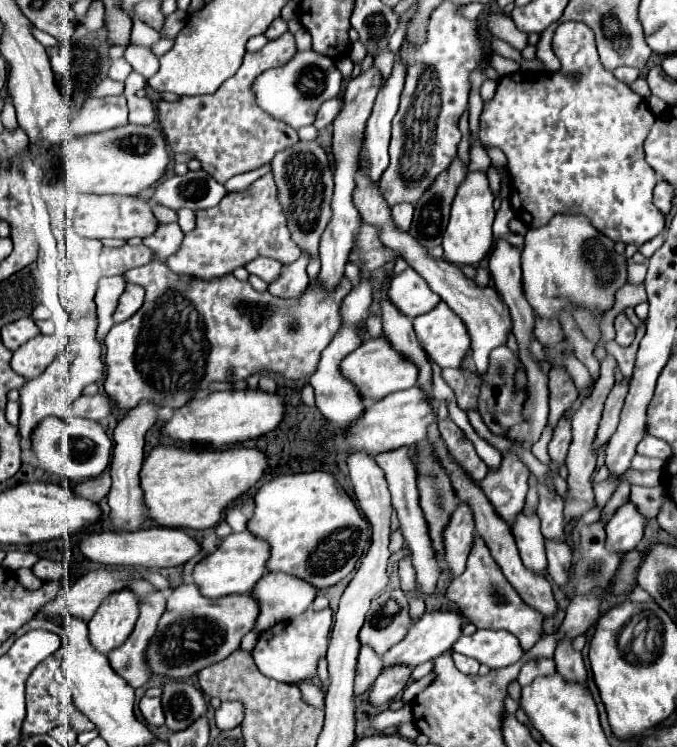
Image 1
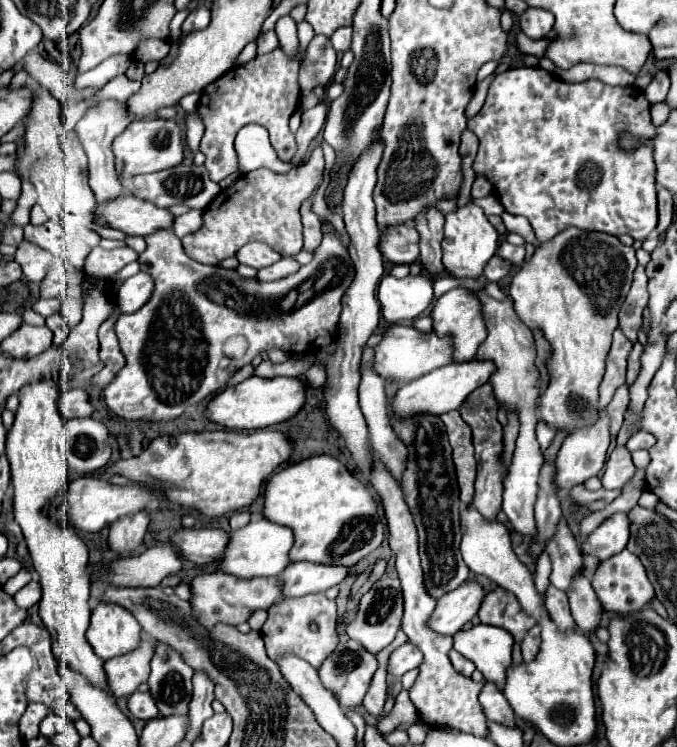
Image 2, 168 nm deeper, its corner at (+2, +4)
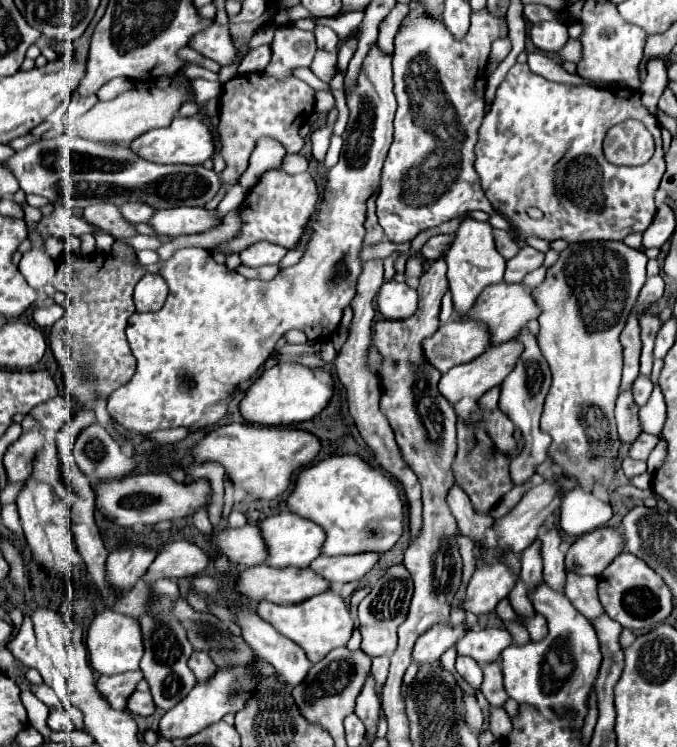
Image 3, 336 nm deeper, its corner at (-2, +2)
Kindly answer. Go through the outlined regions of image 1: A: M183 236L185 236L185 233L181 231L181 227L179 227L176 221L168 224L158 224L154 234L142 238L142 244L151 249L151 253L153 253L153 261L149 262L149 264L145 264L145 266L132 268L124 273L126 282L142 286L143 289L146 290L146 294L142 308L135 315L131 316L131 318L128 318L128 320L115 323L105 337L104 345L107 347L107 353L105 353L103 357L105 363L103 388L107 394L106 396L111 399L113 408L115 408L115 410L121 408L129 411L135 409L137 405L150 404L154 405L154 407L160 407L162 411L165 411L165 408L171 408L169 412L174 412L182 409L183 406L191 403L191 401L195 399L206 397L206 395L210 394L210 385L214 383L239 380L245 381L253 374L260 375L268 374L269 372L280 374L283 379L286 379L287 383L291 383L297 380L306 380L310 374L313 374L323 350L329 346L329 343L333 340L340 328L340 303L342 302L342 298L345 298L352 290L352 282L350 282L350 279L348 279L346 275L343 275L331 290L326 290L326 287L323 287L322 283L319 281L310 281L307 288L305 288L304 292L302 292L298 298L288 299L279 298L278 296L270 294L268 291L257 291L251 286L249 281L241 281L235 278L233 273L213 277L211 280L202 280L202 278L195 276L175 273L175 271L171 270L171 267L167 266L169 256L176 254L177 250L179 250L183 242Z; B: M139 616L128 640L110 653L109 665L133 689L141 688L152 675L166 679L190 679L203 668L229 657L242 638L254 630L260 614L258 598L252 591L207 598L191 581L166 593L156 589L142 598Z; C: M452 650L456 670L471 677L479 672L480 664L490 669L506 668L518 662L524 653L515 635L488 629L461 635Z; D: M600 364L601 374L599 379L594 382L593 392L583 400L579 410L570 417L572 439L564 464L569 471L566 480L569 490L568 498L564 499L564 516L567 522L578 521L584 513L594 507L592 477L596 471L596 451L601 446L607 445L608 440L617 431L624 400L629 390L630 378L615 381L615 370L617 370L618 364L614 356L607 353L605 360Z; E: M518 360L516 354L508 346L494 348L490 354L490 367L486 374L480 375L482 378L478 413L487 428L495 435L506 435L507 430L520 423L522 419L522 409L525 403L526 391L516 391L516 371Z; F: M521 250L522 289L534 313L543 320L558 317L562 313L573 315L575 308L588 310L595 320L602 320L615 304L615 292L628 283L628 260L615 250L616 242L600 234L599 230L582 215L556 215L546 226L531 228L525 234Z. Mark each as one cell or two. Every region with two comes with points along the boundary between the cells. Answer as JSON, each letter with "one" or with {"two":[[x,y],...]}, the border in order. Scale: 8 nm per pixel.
{"A":"one","B":{"two":[[167,596],[165,609],[158,619],[157,628],[145,652],[146,663],[152,674]]},"C":{"two":[[453,652],[456,651],[468,655],[480,663]]},"D":{"two":[[616,382],[610,389],[603,404],[592,442],[592,448],[595,451]]},"E":"one","F":"one"}

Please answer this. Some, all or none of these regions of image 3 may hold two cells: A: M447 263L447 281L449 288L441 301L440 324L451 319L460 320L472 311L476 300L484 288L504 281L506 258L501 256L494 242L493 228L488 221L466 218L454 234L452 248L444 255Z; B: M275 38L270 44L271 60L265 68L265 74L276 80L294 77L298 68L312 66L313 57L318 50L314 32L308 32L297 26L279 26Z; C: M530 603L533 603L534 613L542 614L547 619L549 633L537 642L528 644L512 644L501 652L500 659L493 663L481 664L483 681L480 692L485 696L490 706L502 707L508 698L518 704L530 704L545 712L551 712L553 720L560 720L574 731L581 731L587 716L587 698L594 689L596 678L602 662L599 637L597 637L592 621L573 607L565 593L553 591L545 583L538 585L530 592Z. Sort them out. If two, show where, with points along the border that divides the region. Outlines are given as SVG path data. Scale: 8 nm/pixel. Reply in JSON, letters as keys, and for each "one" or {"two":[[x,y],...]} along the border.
{"A":{"two":[[449,288],[452,303],[454,318]]},"B":"one","C":{"two":[[499,660],[503,687],[509,697]]}}

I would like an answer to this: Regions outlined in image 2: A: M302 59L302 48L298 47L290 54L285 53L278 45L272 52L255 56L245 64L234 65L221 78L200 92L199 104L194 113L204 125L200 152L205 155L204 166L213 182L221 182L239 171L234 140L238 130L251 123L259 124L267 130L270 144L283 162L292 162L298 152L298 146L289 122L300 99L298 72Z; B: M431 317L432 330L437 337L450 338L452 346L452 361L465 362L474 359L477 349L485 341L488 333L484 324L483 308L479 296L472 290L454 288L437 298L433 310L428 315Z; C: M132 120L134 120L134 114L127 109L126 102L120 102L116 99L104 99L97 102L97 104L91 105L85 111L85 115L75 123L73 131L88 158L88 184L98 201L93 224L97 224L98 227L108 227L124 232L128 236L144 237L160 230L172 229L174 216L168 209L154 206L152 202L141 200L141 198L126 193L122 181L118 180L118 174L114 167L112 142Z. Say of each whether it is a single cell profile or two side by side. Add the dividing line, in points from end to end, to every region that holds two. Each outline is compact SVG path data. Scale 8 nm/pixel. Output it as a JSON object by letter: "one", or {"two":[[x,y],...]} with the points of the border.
{"A":"one","B":"one","C":{"two":[[126,193],[112,198],[98,202]]}}

